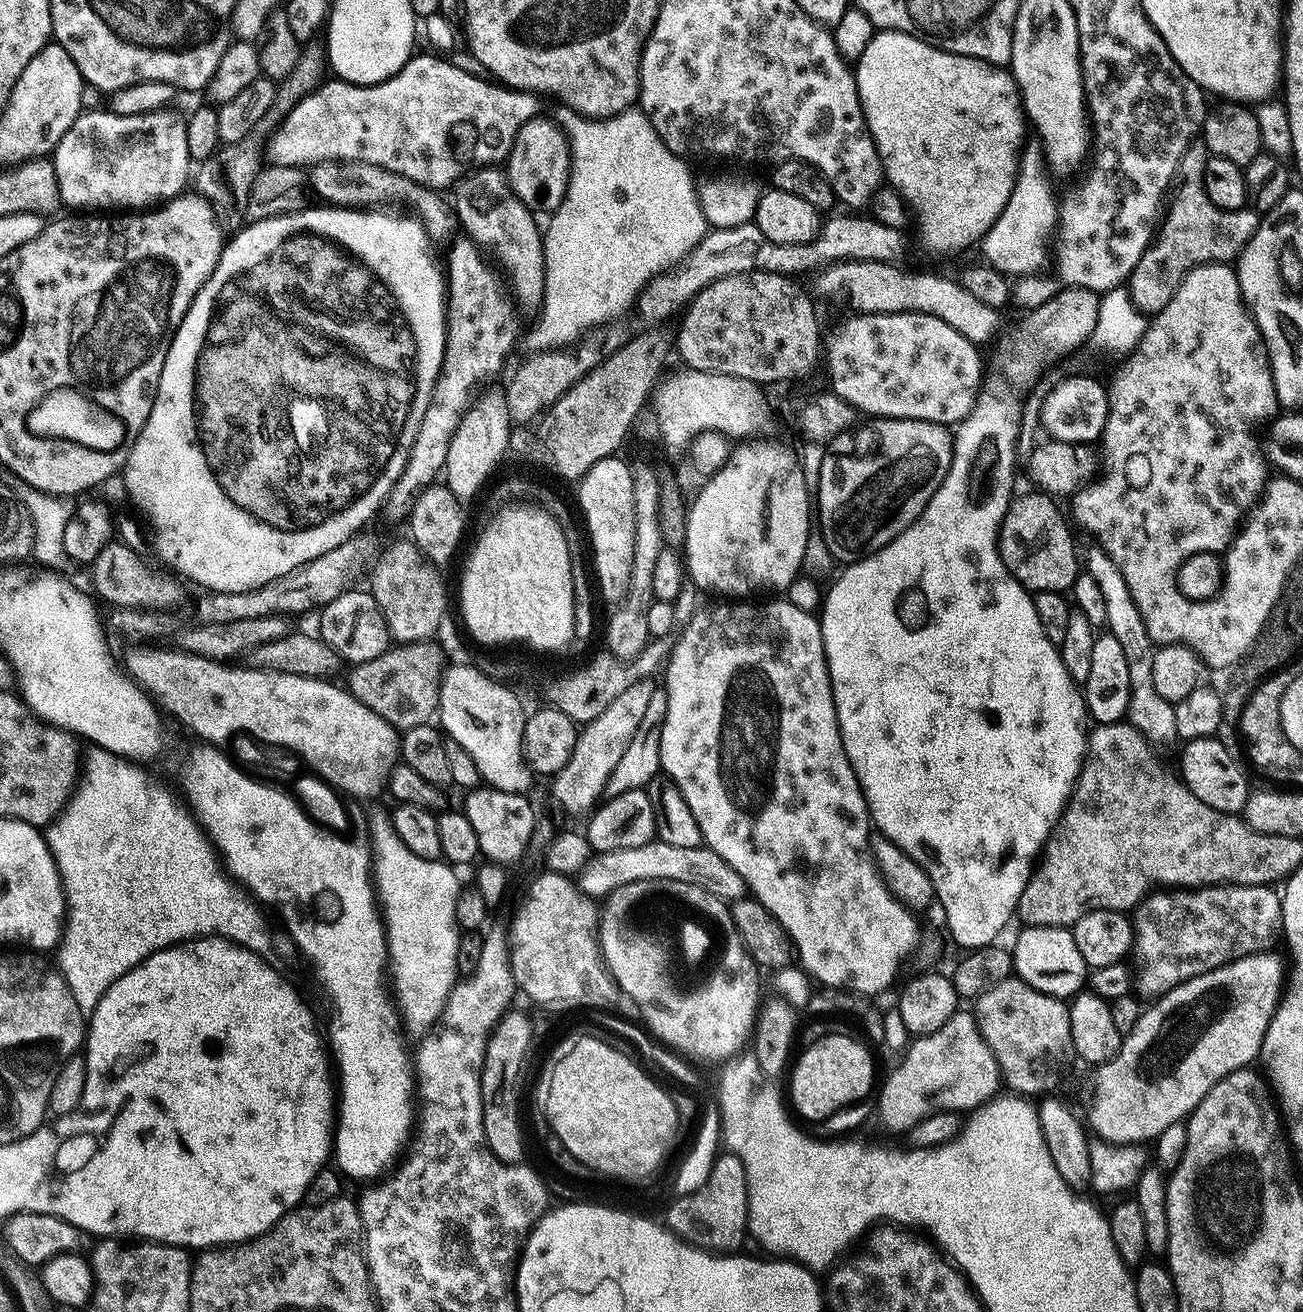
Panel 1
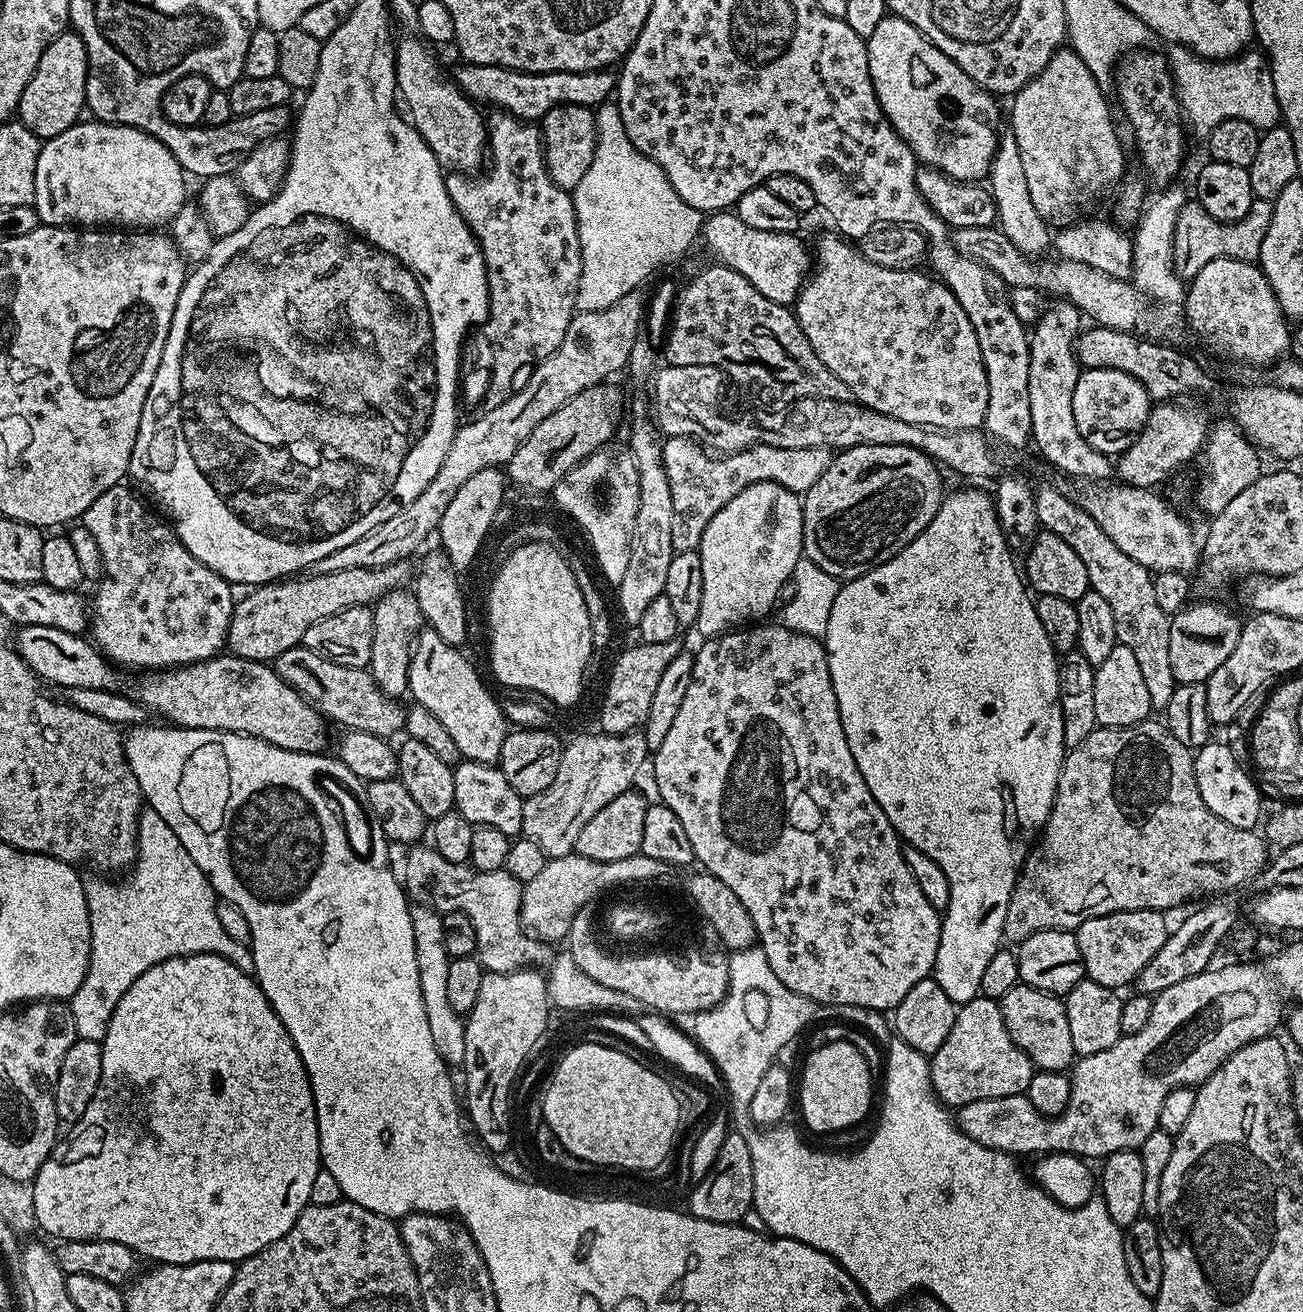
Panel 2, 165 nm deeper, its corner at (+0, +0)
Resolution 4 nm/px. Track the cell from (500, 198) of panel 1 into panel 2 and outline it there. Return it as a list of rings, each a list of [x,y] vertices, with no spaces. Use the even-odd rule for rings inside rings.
[[[412,34],[404,37],[405,40],[395,41],[396,87],[403,107],[404,104],[408,107],[412,127],[445,169],[475,173],[485,163],[488,143],[488,129],[485,117],[480,117],[481,109],[465,96],[455,79],[444,77],[435,54],[431,52],[433,49],[423,39]]]

